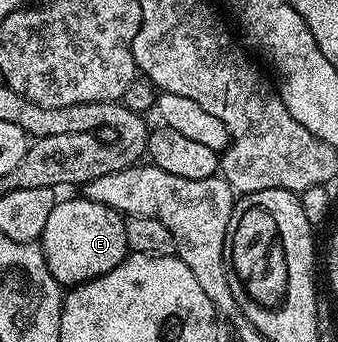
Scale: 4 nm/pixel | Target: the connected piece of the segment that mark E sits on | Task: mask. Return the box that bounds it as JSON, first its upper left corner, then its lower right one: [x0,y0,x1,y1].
[39,199,129,286]

